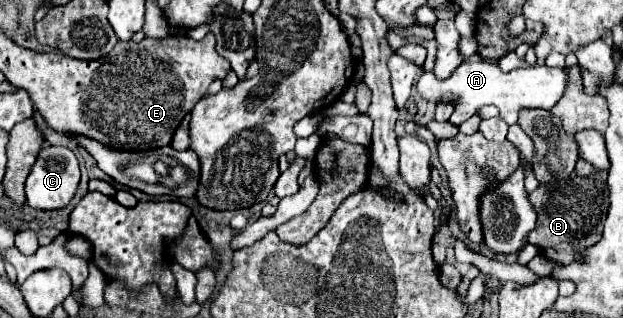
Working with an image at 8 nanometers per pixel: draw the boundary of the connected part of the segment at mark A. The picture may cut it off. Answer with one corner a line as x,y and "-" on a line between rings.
473,58
473,60
461,62
455,68
455,72
445,80
437,78
433,72
423,72
415,84
415,90
427,102
451,104
455,108
451,116
451,124
455,126
469,120
479,108
491,106
491,104
499,108
499,116
507,124
515,124
517,114
523,108
551,110
555,106
555,102
565,92
565,72
563,68
549,68
549,66
529,66
529,68
517,68
511,72
503,72
499,64
493,60

